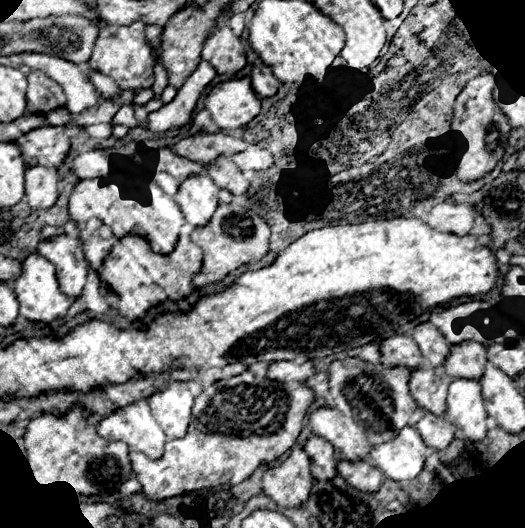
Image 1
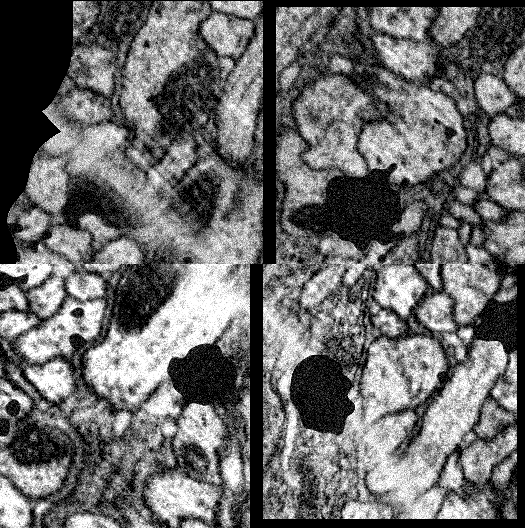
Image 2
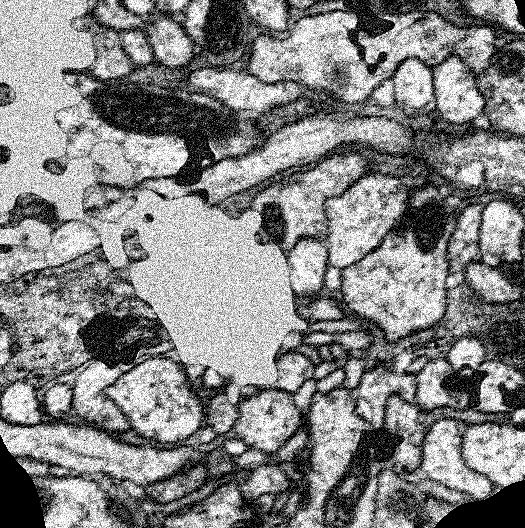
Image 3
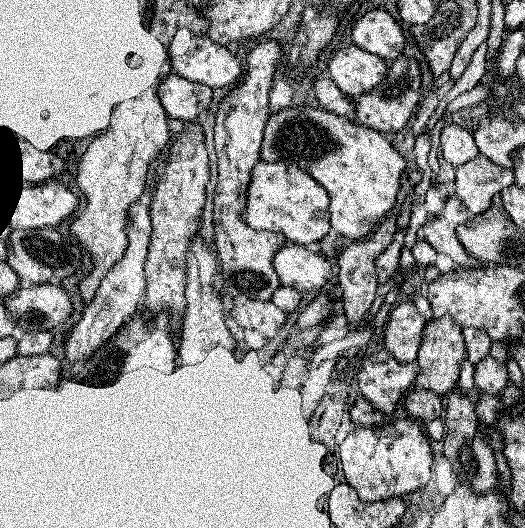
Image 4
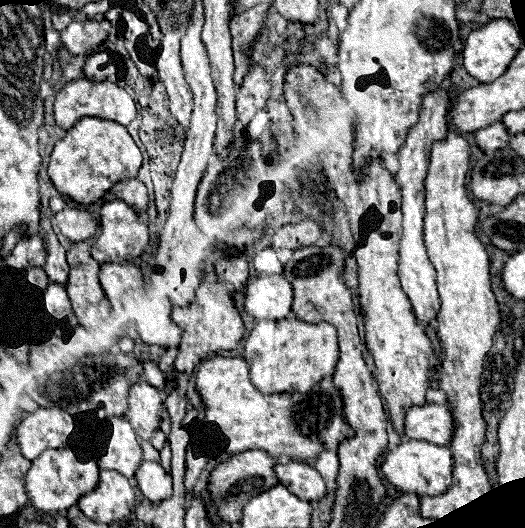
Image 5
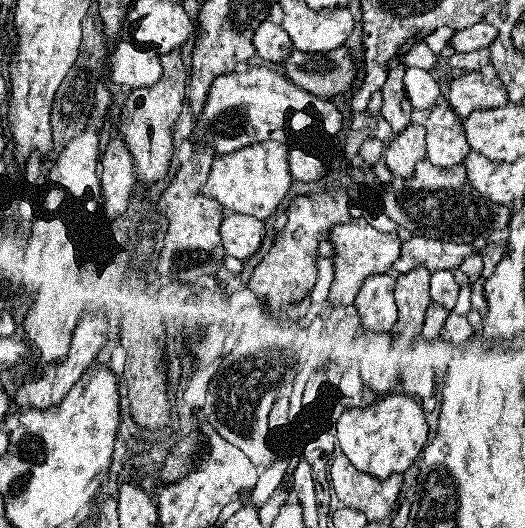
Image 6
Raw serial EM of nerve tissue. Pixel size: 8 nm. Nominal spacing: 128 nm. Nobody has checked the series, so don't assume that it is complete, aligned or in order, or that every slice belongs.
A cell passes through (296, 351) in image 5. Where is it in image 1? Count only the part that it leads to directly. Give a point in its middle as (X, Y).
(132, 277)

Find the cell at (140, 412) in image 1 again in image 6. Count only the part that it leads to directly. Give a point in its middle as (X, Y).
(153, 21)

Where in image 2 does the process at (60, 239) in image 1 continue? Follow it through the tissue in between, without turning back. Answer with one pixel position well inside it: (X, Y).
(414, 62)

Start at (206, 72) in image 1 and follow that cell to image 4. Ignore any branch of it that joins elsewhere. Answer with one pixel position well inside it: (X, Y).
(404, 329)

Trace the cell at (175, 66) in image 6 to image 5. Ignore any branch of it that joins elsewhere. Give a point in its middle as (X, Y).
(403, 355)

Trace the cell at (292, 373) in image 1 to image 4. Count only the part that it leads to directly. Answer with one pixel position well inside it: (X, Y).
(117, 299)

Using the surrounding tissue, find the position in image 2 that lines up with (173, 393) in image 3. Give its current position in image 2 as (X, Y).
(400, 356)

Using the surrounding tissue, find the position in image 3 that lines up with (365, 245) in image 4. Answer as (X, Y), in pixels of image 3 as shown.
(347, 301)

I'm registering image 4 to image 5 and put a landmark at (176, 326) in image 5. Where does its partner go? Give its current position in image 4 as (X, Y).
(380, 269)

